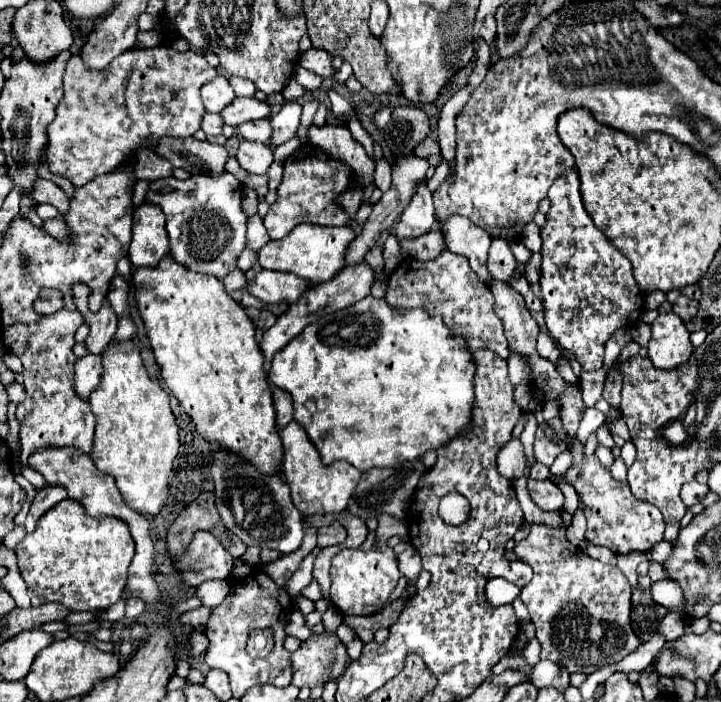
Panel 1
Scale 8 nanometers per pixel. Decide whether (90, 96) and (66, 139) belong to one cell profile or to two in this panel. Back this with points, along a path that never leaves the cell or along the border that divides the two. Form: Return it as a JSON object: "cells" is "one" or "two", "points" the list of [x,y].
{"cells":"one","points":[[88,118]]}

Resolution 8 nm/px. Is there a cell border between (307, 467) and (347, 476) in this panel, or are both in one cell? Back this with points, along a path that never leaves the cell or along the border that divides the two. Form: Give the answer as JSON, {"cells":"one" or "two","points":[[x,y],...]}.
{"cells":"one","points":[[328,471]]}

